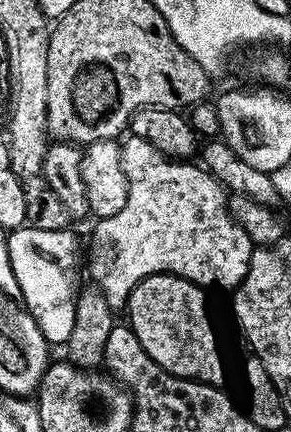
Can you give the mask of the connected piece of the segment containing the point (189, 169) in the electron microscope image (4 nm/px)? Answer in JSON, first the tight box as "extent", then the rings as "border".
{"extent":[87,136,253,311],"border":[[[128,136],[126,140],[121,145],[129,187],[125,207],[121,207],[117,215],[101,217],[94,222],[96,225],[91,233],[91,246],[87,249],[87,269],[95,280],[92,281],[94,288],[105,297],[112,311],[122,310],[137,285],[158,273],[184,277],[192,285],[207,291],[238,289],[251,270],[253,246],[249,235],[245,235],[245,231],[241,231],[241,227],[231,217],[224,186],[206,168],[167,157],[153,148],[144,137]]]}

